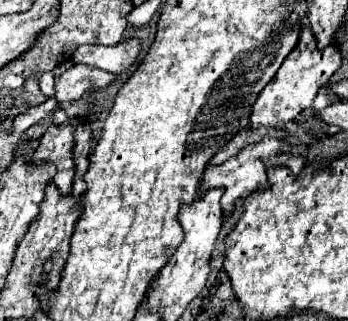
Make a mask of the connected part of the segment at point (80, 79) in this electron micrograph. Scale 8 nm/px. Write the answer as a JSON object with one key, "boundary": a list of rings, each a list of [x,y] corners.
{"boundary":[[[73,65],[55,79],[55,99],[59,101],[59,105],[67,101],[77,101],[89,91],[107,87],[113,77],[115,75],[109,71],[95,71],[87,65]]]}

